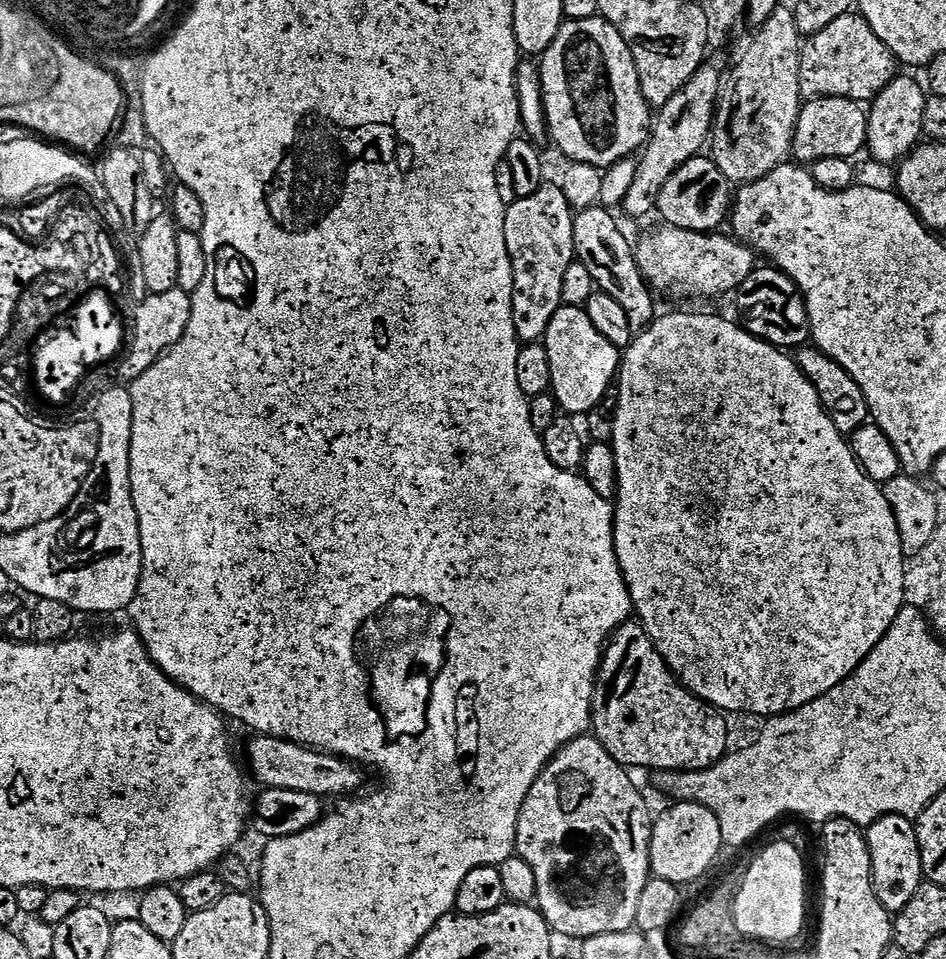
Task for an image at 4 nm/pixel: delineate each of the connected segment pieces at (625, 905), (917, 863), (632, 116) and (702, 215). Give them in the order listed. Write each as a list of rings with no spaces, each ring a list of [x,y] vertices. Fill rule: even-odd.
[[[585,734],[570,741],[553,758],[544,769],[542,775],[535,780],[530,794],[520,811],[518,826],[516,827],[516,842],[519,855],[534,870],[536,878],[536,899],[539,912],[544,915],[545,922],[557,937],[573,936],[576,942],[583,942],[595,935],[618,934],[619,932],[631,932],[636,927],[635,919],[638,915],[638,902],[641,901],[642,890],[646,889],[646,884],[650,879],[652,863],[650,862],[650,842],[652,841],[652,825],[654,823],[654,812],[648,809],[648,804],[644,801],[642,793],[636,789],[636,784],[632,780],[633,776],[624,765],[620,764],[602,746],[599,739],[592,734]]]
[[[884,816],[881,820],[875,820],[867,825],[866,835],[874,894],[878,894],[878,902],[882,902],[886,911],[893,914],[901,912],[910,902],[910,898],[918,894],[921,884],[926,880],[915,823],[906,816]]]
[[[600,16],[586,18],[585,20],[565,19],[564,24],[558,30],[558,38],[554,38],[550,50],[544,52],[538,67],[540,69],[540,86],[544,90],[544,113],[548,119],[550,140],[551,143],[556,143],[557,146],[569,156],[567,158],[569,161],[577,164],[589,164],[595,168],[607,170],[620,160],[627,160],[635,157],[637,153],[643,149],[644,145],[648,143],[650,139],[650,109],[646,102],[646,98],[642,94],[642,86],[640,85],[640,79],[638,78],[636,63],[630,54],[630,46],[626,46],[622,34],[618,34],[618,30],[614,30],[614,26],[610,26],[608,20],[603,19]]]
[[[701,154],[690,158],[677,172],[670,174],[670,182],[662,186],[662,194],[658,194],[656,212],[669,228],[694,230],[695,232],[715,232],[720,223],[729,219],[734,203],[734,186],[718,170],[716,161],[711,155]]]

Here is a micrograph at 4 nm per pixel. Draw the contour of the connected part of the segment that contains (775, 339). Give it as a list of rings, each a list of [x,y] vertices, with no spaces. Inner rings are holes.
[[[760,266],[742,282],[739,292],[735,293],[736,308],[744,315],[742,327],[760,340],[773,344],[775,348],[799,350],[811,341],[812,327],[806,298],[802,290],[785,272],[775,266]]]

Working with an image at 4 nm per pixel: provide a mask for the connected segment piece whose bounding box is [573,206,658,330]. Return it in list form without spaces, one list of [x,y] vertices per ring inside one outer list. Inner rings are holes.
[[[603,206],[582,208],[575,213],[573,222],[575,259],[584,263],[590,270],[599,291],[610,294],[610,298],[617,299],[625,307],[626,314],[630,314],[633,329],[643,330],[657,319],[657,297],[648,287],[644,275],[638,270],[633,241],[628,241],[627,234],[620,229],[619,222],[612,216],[615,215]]]

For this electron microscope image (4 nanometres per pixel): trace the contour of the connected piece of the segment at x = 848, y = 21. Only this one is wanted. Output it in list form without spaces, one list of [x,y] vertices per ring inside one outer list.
[[[849,14],[830,22],[826,30],[803,45],[802,51],[800,91],[808,98],[841,96],[847,100],[871,102],[898,75],[896,57],[859,14]]]

